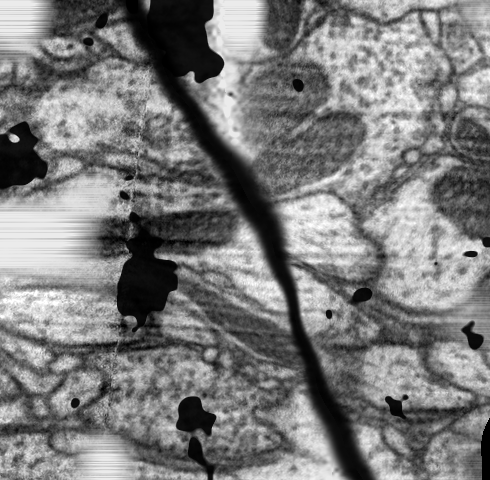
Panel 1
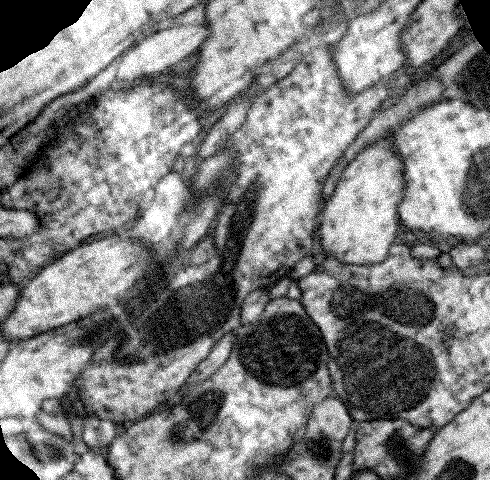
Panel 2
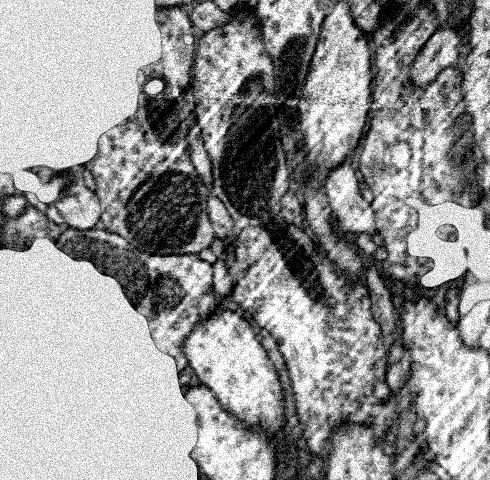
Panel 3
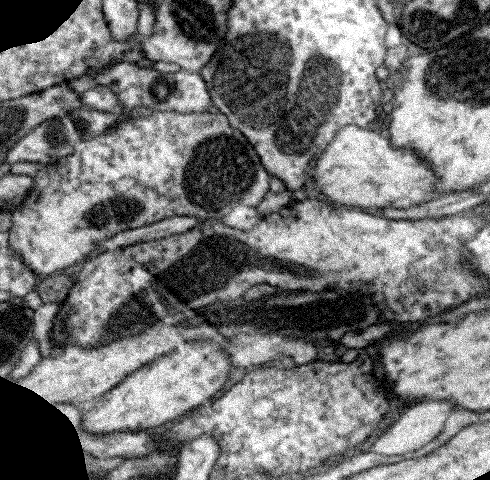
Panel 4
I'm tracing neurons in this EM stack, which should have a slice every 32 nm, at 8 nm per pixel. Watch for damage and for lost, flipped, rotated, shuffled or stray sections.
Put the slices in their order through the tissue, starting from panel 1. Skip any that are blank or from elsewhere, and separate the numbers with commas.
1, 4, 2, 3

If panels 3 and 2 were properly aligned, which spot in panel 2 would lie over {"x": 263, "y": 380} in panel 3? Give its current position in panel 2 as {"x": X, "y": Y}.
{"x": 361, "y": 172}

